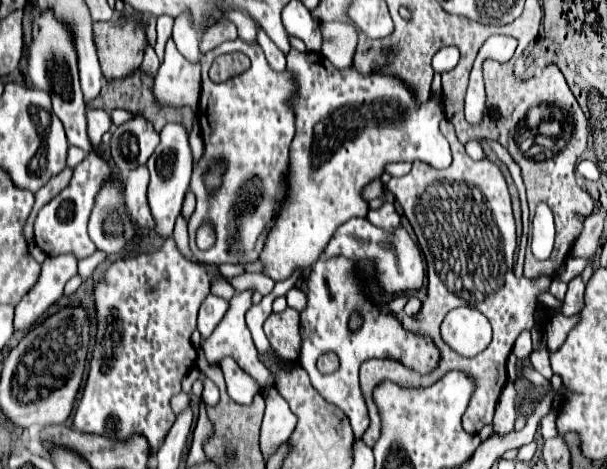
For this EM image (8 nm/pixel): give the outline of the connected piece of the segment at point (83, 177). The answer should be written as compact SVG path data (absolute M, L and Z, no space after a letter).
M92 153L92 159L83 159L73 171L75 173L69 187L65 187L51 203L39 211L39 217L35 221L35 239L37 247L51 257L71 253L77 259L85 259L95 253L95 243L87 235L87 221L99 189L103 189L103 185L109 181L111 169L103 159Z

